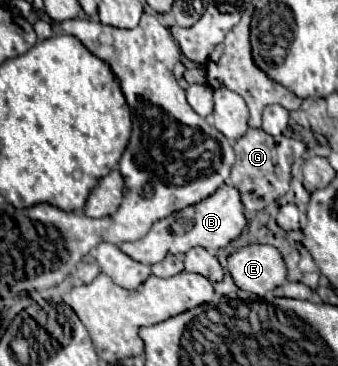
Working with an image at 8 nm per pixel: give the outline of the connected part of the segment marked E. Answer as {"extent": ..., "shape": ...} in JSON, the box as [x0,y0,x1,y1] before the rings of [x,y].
{"extent":[229,245,287,297],"shape":[[[247,245],[229,255],[229,273],[235,285],[257,297],[283,285],[287,267],[281,253],[271,245]]]}

